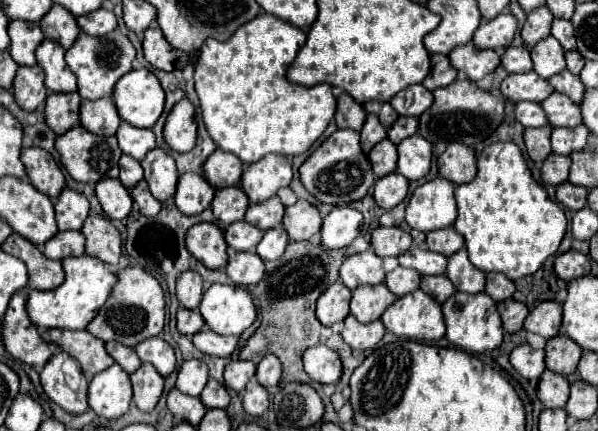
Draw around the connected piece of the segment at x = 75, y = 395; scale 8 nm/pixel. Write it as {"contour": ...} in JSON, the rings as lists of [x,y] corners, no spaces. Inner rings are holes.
{"contour":[[[55,352],[51,356],[51,360],[45,364],[45,368],[41,370],[41,386],[45,390],[45,394],[57,404],[61,406],[65,412],[69,414],[83,414],[89,406],[87,406],[87,380],[81,378],[79,388],[73,390],[67,386],[65,376],[61,372],[61,364],[67,360],[67,354],[63,352]]]}

